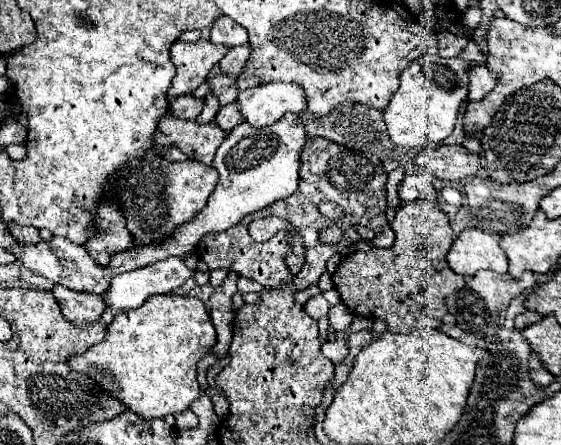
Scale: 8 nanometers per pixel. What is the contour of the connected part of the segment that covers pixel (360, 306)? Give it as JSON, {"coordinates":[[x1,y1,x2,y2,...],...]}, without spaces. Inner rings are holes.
{"coordinates":[[416,200,410,204,402,204,392,222,394,230,394,244,392,248,370,248,368,252,352,252,348,254,338,270,332,276,334,288,338,290,346,308,356,316,366,318,380,318,388,324,388,332,394,334,408,334,416,328,440,328,442,316,448,312,444,300,454,294,456,290,464,288,464,276,452,272,446,264,446,254,452,244,452,228,448,224,446,214,434,204,424,200]]}

